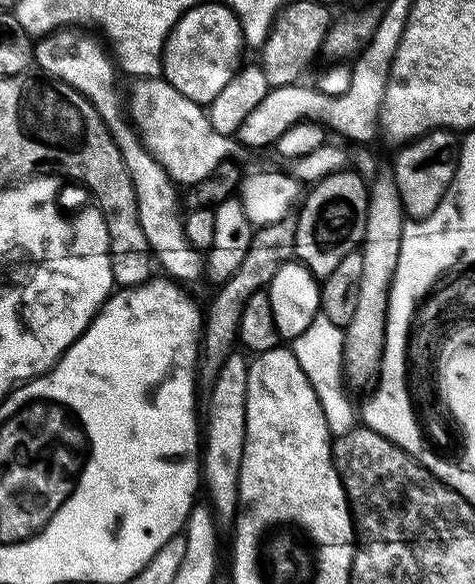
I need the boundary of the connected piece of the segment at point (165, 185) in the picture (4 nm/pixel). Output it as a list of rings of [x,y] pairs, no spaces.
[[[44,36],[34,43],[34,65],[39,65],[44,70],[44,75],[66,82],[76,92],[87,97],[97,108],[101,120],[111,129],[117,148],[125,160],[125,168],[131,173],[141,228],[145,228],[145,240],[154,261],[163,265],[162,273],[180,284],[195,282],[199,277],[202,279],[205,274],[205,258],[200,251],[191,247],[183,231],[181,194],[177,183],[169,177],[164,166],[147,151],[132,123],[125,117],[125,98],[124,95],[123,98],[119,95],[119,86],[115,83],[117,66],[112,55],[105,49],[102,41],[99,43],[91,38],[79,38],[76,42],[70,42],[67,38],[59,37],[63,36]]]

